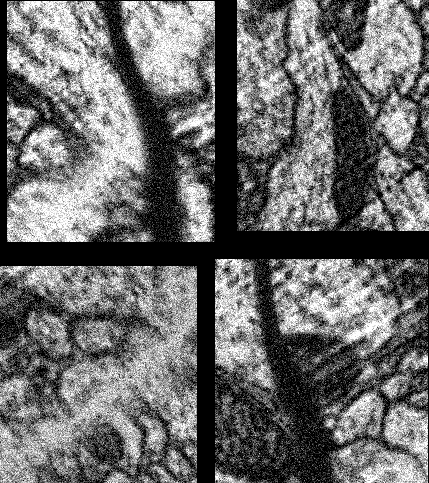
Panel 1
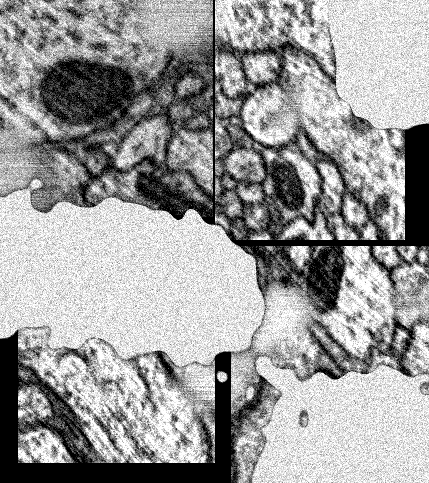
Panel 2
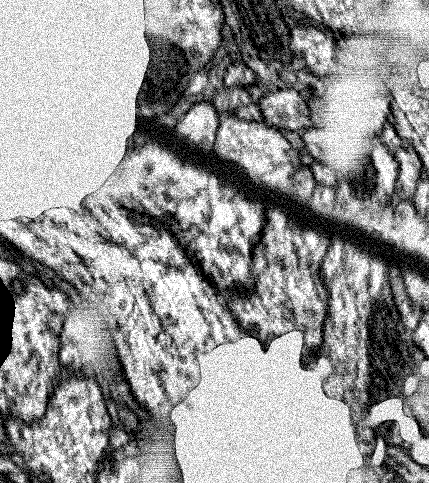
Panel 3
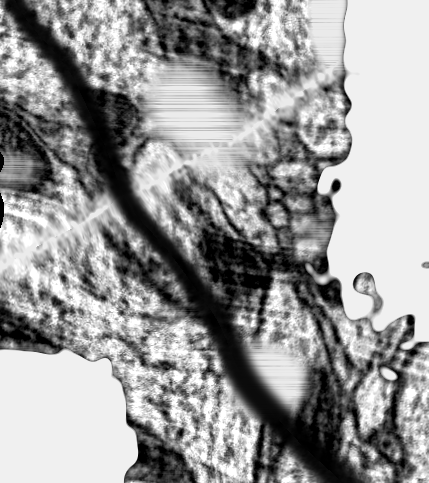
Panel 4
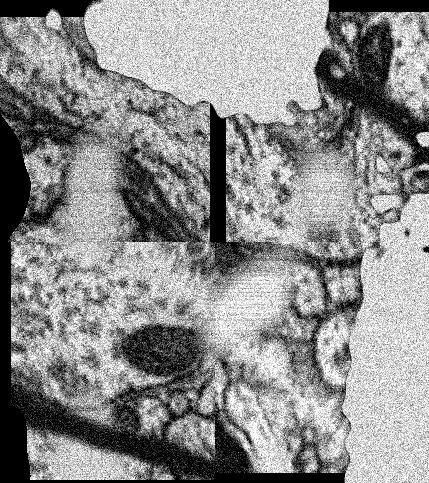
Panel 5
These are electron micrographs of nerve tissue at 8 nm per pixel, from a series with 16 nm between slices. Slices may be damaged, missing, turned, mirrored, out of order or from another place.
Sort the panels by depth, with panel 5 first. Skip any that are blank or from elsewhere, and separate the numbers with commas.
5, 2, 4, 3, 1

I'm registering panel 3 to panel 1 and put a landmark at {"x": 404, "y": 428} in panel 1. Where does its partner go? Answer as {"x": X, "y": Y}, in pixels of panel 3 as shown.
{"x": 235, "y": 142}

